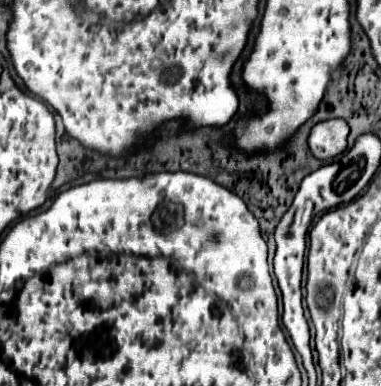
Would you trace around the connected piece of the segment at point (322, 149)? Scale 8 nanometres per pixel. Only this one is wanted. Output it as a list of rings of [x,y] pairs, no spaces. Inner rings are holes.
[[[330,119],[322,121],[312,127],[312,133],[308,137],[308,145],[318,159],[334,159],[336,155],[344,153],[348,149],[348,133],[350,127],[342,119]]]

